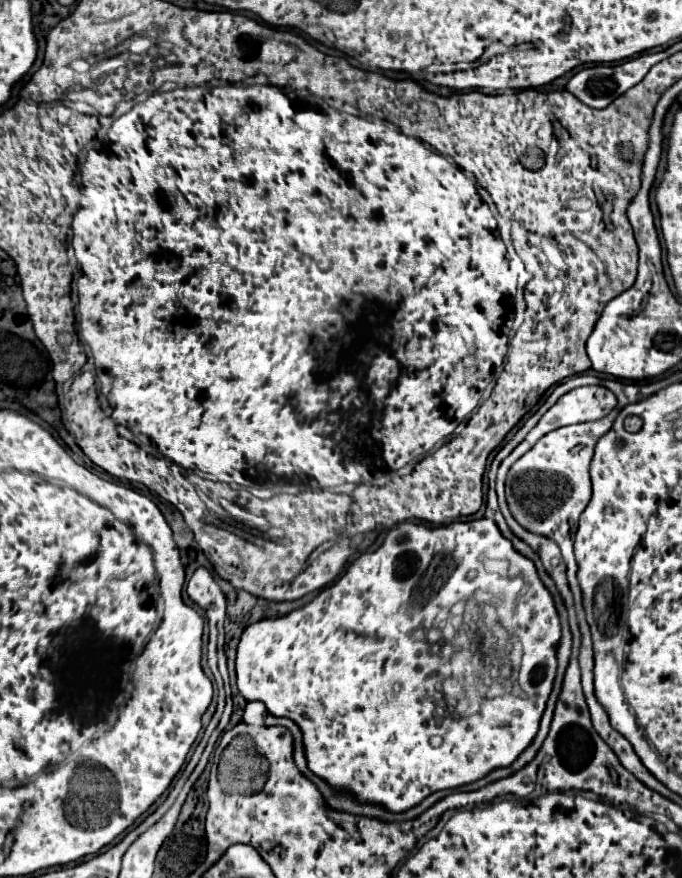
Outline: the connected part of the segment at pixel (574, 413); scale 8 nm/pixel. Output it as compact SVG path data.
M586 385L586 387L576 387L572 391L568 391L566 395L562 395L546 413L544 417L538 421L538 425L526 435L526 439L508 455L512 459L520 459L542 435L550 433L552 429L558 429L558 427L564 427L564 425L572 425L572 423L586 423L586 421L596 421L596 419L602 419L604 415L608 415L614 407L616 407L616 395L612 391L608 391L606 387L600 387L600 385Z

